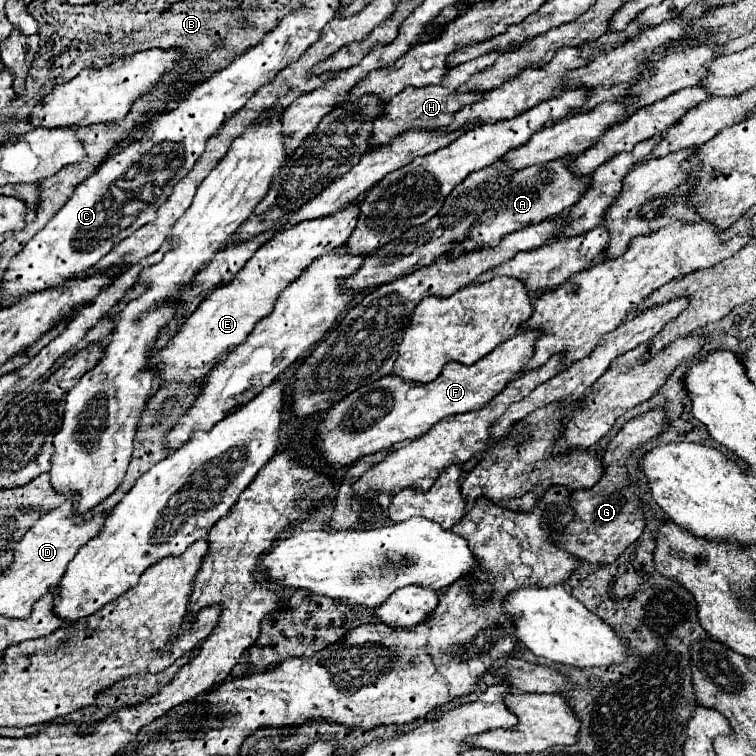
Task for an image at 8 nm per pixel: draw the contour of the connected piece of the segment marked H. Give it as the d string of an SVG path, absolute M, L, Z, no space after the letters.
M492 51L490 55L482 55L474 61L468 61L468 63L462 63L454 69L450 69L446 73L446 79L442 79L442 83L436 83L436 85L430 85L430 87L406 87L402 93L394 95L394 99L390 99L386 105L384 105L384 111L378 115L378 119L374 121L372 129L374 129L374 135L370 137L370 149L376 149L376 147L384 147L384 145L390 145L398 135L410 131L412 127L417 128L439 128L445 129L452 123L454 119L454 111L458 111L460 107L464 107L466 103L470 101L476 101L476 97L480 97L482 93L466 93L466 95L458 95L456 89L470 79L470 75L474 73L480 73L486 65L492 65L496 61L500 53L498 51Z

